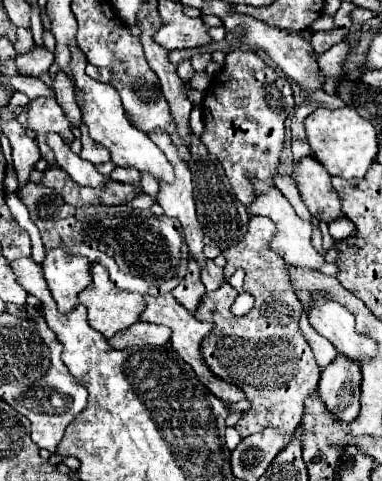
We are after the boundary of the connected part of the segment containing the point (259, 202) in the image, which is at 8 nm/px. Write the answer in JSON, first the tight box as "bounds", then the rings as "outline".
{"bounds":[247,180,325,270],"outline":[[[255,180],[255,192],[259,192],[257,200],[247,206],[251,214],[259,214],[259,216],[267,216],[275,222],[277,226],[277,236],[275,240],[271,242],[271,248],[287,262],[287,264],[293,264],[293,266],[301,266],[301,268],[309,268],[309,270],[319,270],[323,264],[325,264],[325,258],[323,254],[319,254],[313,244],[311,244],[311,230],[313,230],[313,224],[311,222],[305,222],[301,220],[293,206],[289,204],[289,200],[273,186],[273,184],[263,184],[263,182],[257,182]]]}

